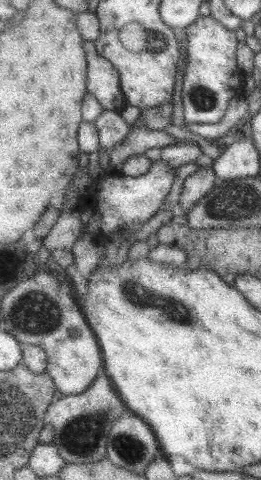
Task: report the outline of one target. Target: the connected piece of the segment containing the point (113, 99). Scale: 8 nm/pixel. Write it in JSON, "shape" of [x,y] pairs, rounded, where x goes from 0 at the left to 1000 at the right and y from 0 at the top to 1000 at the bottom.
{"shape":[[[322,85],[318,102],[333,115],[333,190],[398,229],[464,238],[490,215],[460,179],[460,156],[425,129],[379,117],[356,85]]]}

